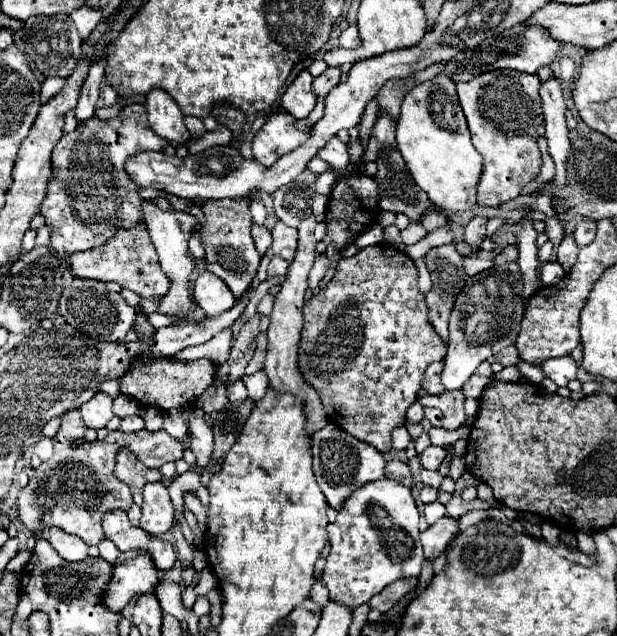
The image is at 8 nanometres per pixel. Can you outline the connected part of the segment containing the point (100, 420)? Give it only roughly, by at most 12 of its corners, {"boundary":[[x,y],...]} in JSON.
{"boundary":[[97,392],[79,408],[85,426],[105,428],[113,398]]}

